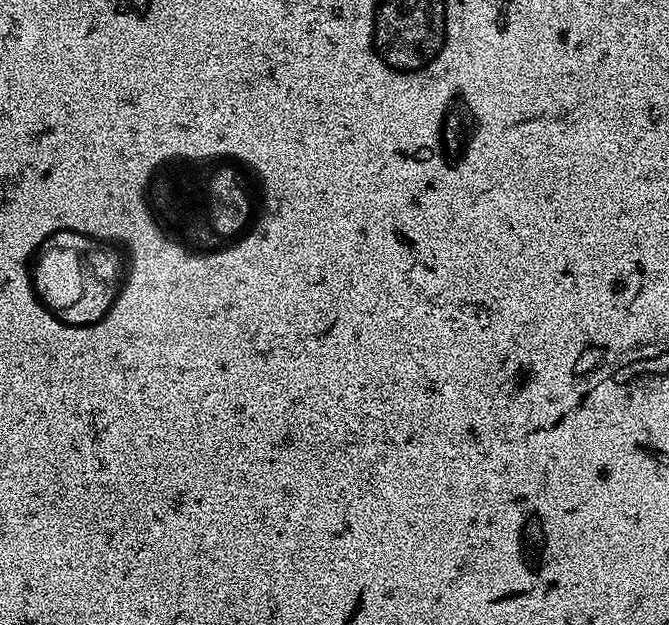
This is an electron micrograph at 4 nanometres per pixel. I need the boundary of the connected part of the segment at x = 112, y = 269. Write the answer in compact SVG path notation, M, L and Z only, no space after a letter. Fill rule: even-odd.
M76 228L76 229L74 229L74 230L66 230L66 231L62 234L62 236L63 236L63 240L64 240L64 252L58 253L57 256L56 256L56 243L58 242L58 234L57 234L56 232L48 232L48 236L40 236L40 240L36 240L36 248L32 248L32 252L28 252L28 256L24 256L24 276L28 276L28 292L32 292L32 300L36 300L36 304L40 304L40 308L44 308L44 316L52 316L52 320L56 320L56 324L69 324L69 322L70 322L69 317L72 317L72 318L80 318L80 317L83 317L83 316L80 316L80 315L82 315L83 312L84 312L83 306L80 305L80 304L76 304L76 303L79 302L79 300L81 300L81 302L84 303L84 304L100 304L100 303L103 302L104 296L108 296L107 298L115 297L116 293L120 291L120 288L128 288L128 284L126 283L125 280L122 279L122 268L121 268L121 264L122 264L122 252L121 252L120 244L119 244L118 242L116 242L116 236L103 236L103 237L101 238L101 240L96 240L96 232L88 232L87 234L85 234L85 236L84 236L83 238L80 238L80 228ZM56 264L57 264L58 267L64 268L64 269L62 269L61 272L60 272L60 280L56 280ZM79 272L80 272L80 276L81 276L82 279L84 279L84 280L88 280L88 279L89 279L89 280L88 280L88 284L89 284L89 286L92 287L92 288L98 287L99 284L100 284L100 279L102 279L103 276L104 276L104 281L102 281L101 284L100 284L100 292L101 292L101 293L100 293L100 292L84 292L84 293L81 294L81 296L79 296L79 294L76 293L76 284L75 284L74 281L72 281L72 279L74 279L75 276L79 274ZM56 292L64 292L64 304L65 304L66 307L68 307L68 312L69 312L69 314L67 313L67 315L68 315L69 317L66 315L66 313L63 312L62 309L60 309L58 306L56 306Z

